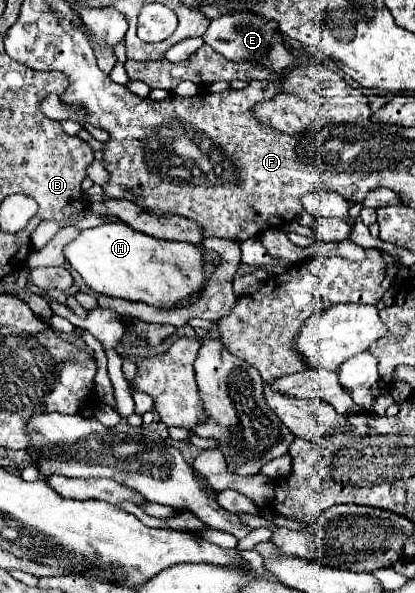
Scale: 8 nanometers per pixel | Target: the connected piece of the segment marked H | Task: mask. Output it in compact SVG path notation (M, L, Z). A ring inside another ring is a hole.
M108 221L84 229L78 239L64 249L64 255L94 293L126 301L142 301L158 309L172 309L184 301L192 301L206 279L202 249L198 245L156 239L134 231L122 221Z

